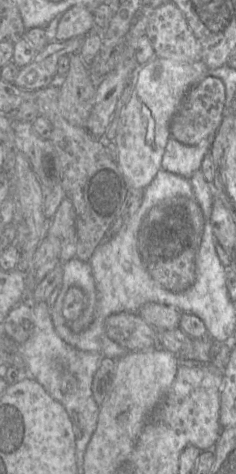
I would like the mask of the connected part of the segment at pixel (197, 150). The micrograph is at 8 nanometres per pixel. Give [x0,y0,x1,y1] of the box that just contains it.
[161,138,212,179]

